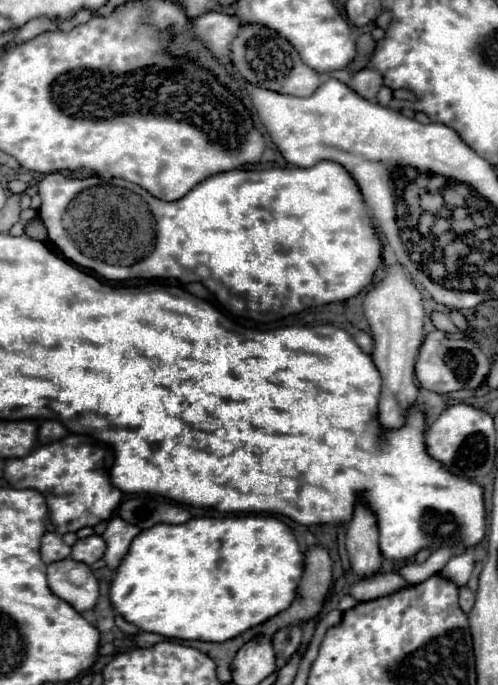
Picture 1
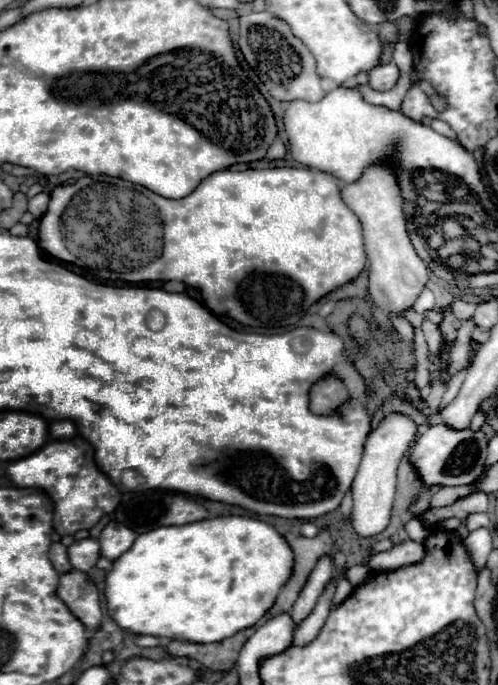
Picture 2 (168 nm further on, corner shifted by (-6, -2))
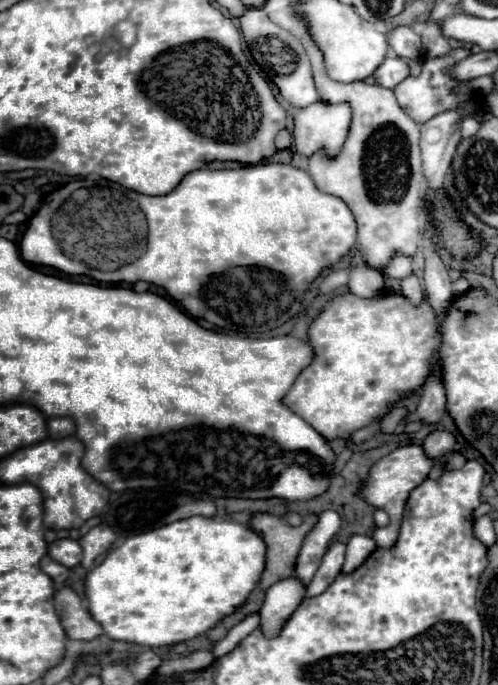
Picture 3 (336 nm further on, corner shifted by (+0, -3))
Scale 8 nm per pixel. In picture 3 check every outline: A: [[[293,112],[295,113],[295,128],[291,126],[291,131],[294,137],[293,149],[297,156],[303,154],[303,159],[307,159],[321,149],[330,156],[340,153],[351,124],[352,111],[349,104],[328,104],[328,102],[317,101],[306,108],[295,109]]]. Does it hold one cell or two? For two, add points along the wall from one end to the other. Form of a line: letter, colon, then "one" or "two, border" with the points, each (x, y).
A: one

